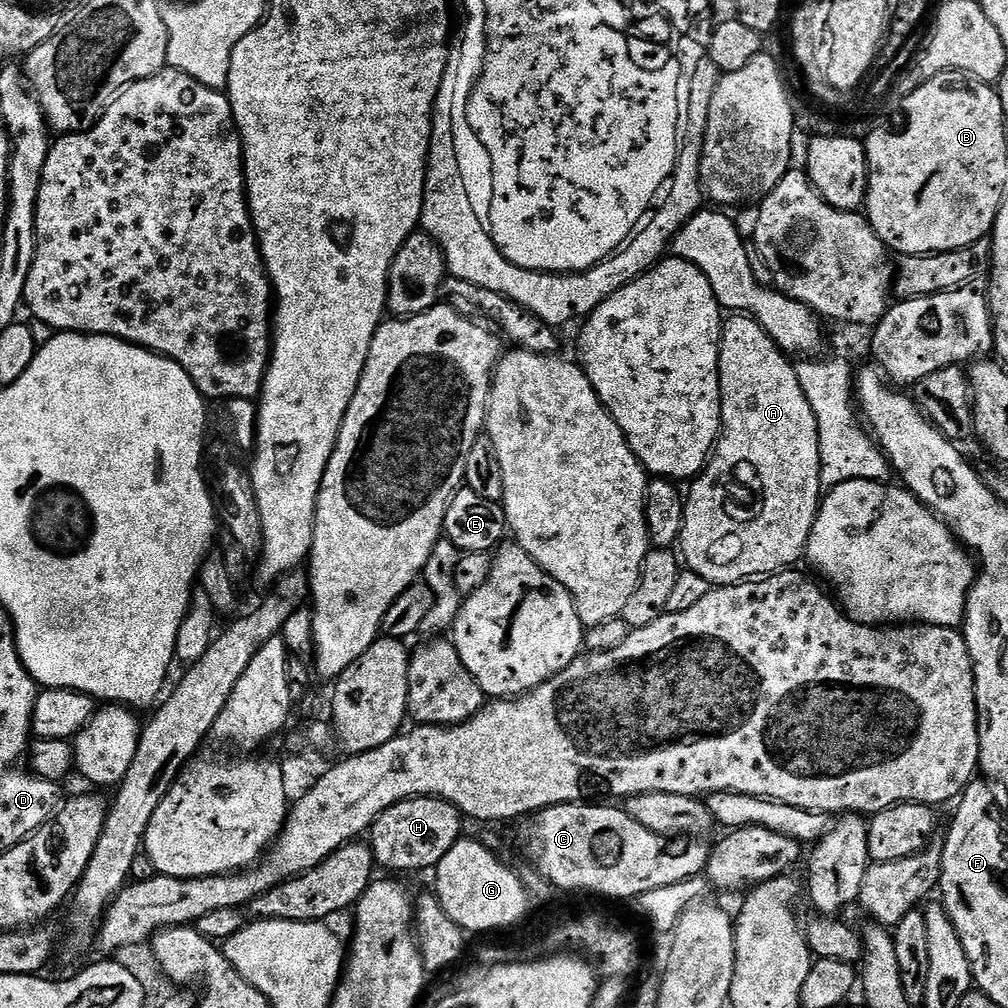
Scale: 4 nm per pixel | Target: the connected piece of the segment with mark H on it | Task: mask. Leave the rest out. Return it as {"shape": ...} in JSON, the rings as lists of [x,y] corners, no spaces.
{"shape":[[[415,796],[412,800],[403,800],[390,806],[372,823],[370,829],[370,845],[375,863],[381,869],[389,868],[392,871],[389,873],[392,874],[420,872],[423,868],[435,869],[436,864],[442,862],[442,858],[446,858],[450,849],[461,840],[460,820],[462,821],[462,813],[449,800],[437,800],[434,796]]]}

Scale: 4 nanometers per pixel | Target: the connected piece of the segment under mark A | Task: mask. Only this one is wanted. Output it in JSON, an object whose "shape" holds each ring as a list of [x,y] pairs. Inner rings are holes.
{"shape":[[[732,314],[723,321],[720,334],[720,434],[716,438],[716,447],[708,463],[705,464],[703,472],[691,481],[689,488],[692,489],[686,492],[684,521],[678,548],[682,553],[683,563],[691,571],[702,574],[702,578],[706,578],[713,586],[738,584],[753,578],[771,576],[777,572],[791,569],[795,565],[792,563],[799,556],[801,559],[805,555],[810,530],[816,521],[816,512],[820,509],[822,499],[818,426],[814,418],[814,410],[810,410],[810,402],[806,402],[806,394],[802,394],[802,386],[798,386],[798,374],[793,361],[772,341],[770,334],[766,334],[766,330],[762,330],[758,321],[753,320],[747,314]]]}

